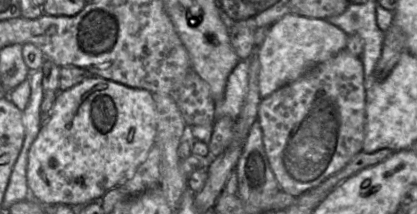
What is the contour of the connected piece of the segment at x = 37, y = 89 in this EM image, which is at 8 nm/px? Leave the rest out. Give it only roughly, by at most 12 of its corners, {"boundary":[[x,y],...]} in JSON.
{"boundary":[[41,69],[30,70],[31,94],[23,111],[25,137],[29,149],[41,129],[40,105],[44,90]]}

